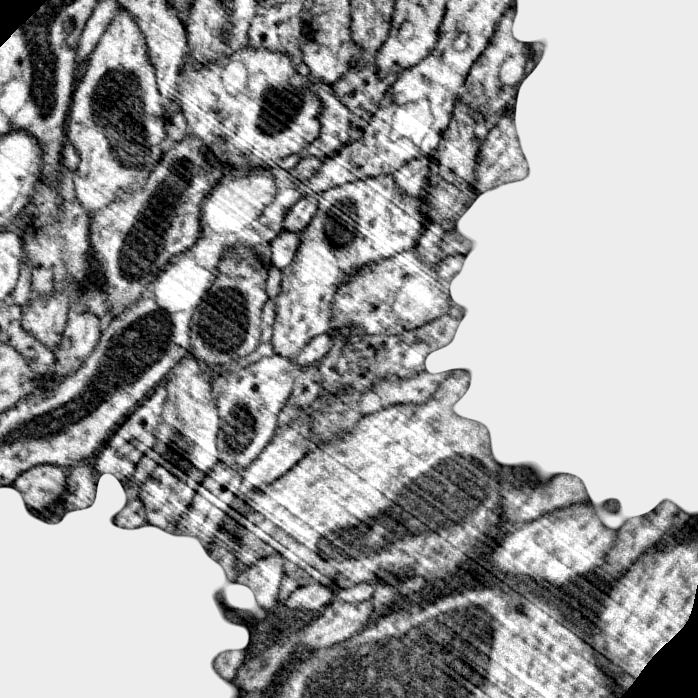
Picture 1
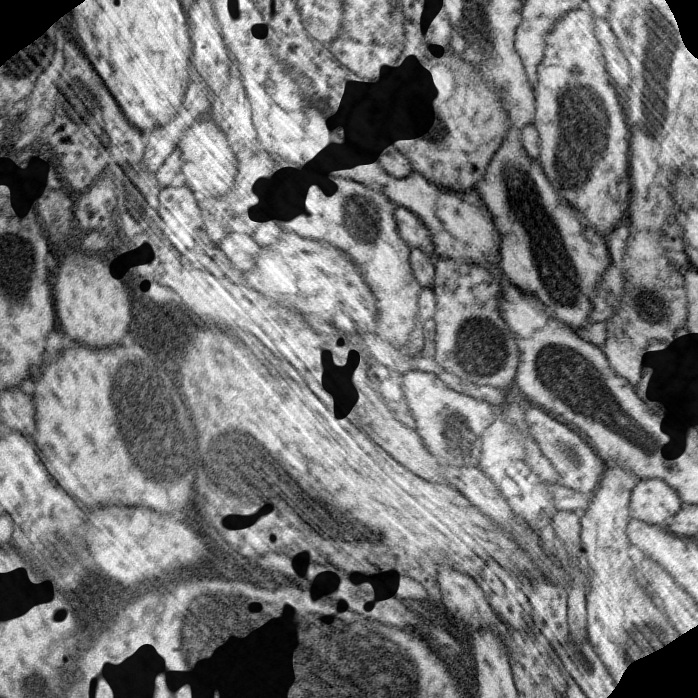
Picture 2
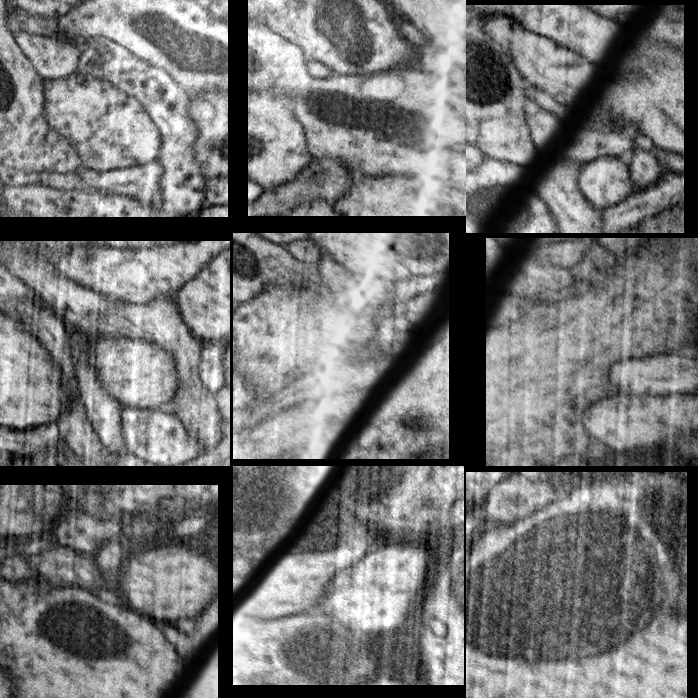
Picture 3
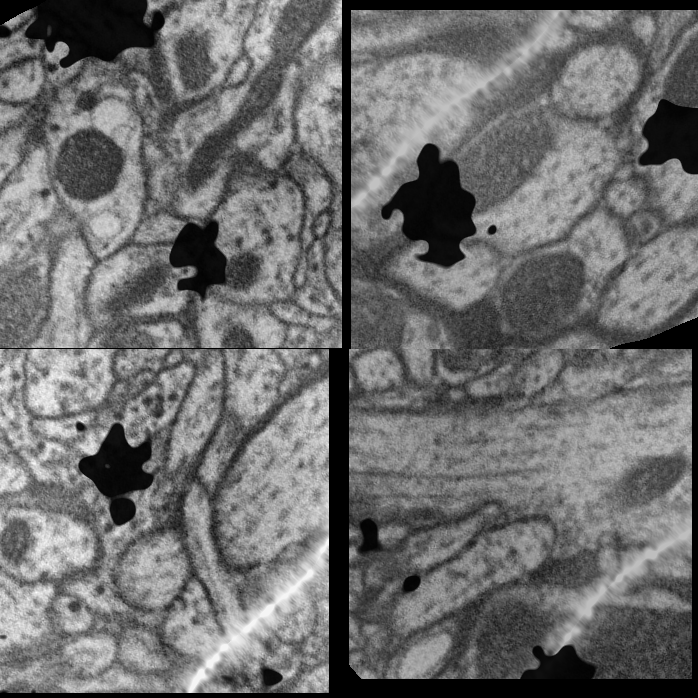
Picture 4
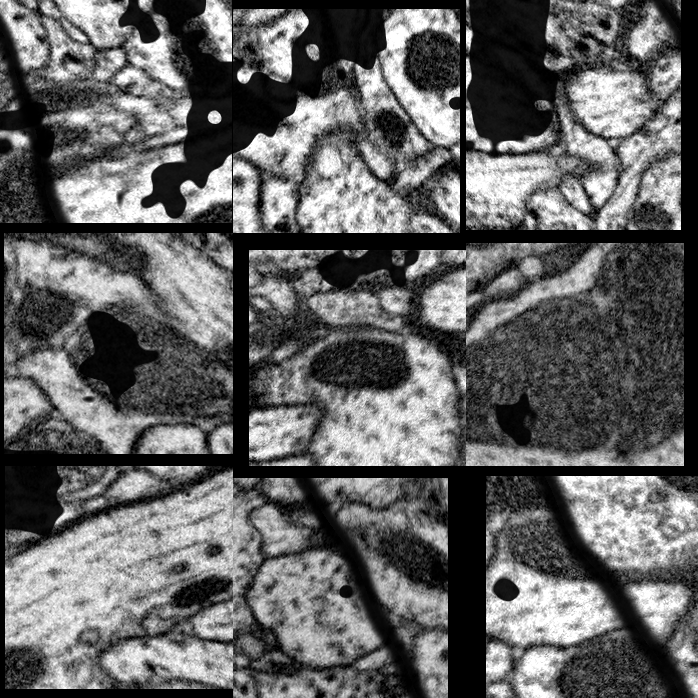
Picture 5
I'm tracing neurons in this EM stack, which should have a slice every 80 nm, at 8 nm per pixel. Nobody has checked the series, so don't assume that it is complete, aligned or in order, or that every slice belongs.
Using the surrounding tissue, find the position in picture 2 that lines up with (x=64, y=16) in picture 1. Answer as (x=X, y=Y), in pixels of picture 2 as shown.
(x=634, y=28)

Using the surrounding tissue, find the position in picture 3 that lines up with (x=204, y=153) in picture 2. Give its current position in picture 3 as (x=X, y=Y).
(x=112, y=371)

